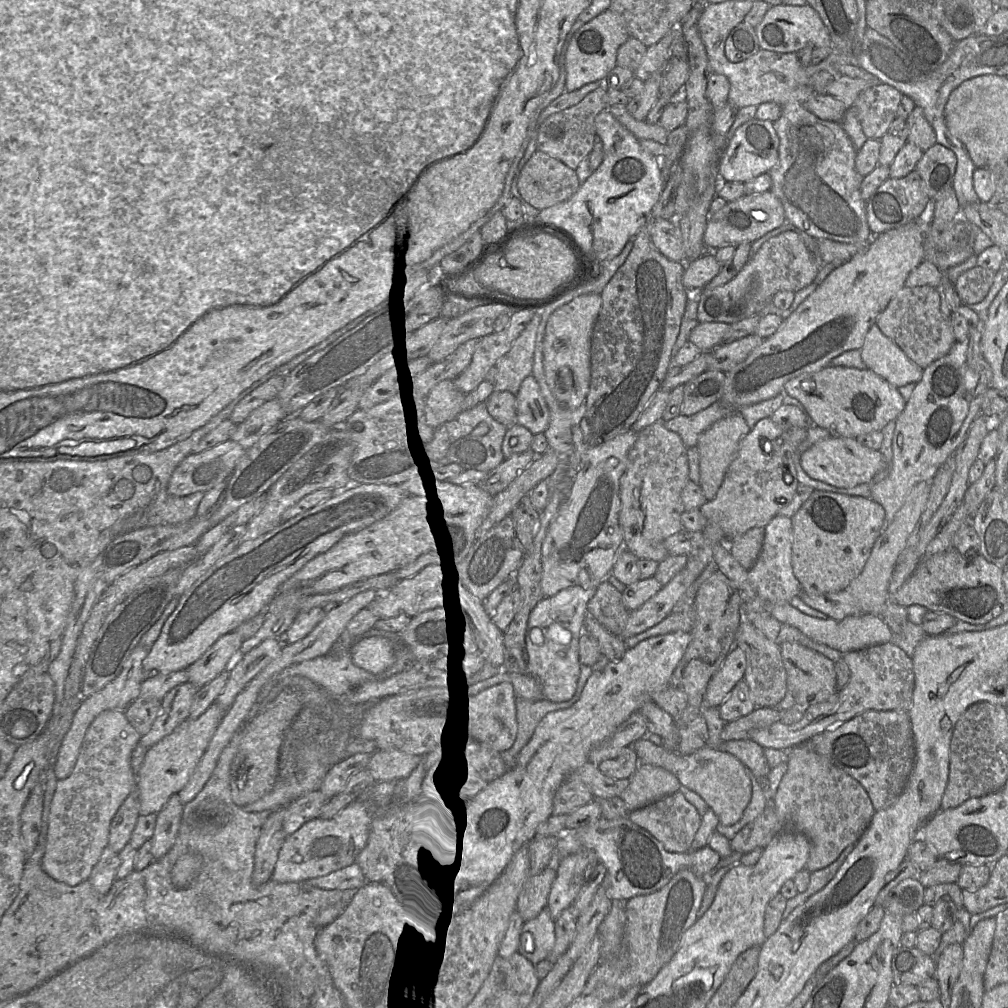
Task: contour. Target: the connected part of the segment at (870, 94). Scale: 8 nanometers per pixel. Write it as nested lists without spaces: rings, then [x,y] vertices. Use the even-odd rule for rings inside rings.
[[[877,83],[862,91],[851,107],[855,107],[867,138],[879,139],[897,117],[902,93],[886,83]]]

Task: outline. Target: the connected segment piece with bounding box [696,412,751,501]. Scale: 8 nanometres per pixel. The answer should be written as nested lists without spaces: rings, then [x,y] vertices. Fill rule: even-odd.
[[[734,412],[730,416],[716,421],[699,435],[696,444],[699,454],[699,485],[708,501],[715,497],[721,487],[726,471],[738,452],[741,440],[750,430],[741,414]]]

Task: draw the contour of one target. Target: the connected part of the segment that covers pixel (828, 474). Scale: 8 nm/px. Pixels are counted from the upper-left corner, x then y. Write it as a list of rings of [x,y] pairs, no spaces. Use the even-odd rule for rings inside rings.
[[[830,436],[811,445],[799,456],[804,471],[816,480],[838,488],[853,488],[860,484],[871,484],[887,468],[879,450],[862,446],[855,438]]]

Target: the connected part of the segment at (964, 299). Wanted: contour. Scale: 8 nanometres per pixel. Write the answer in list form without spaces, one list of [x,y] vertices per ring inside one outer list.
[[[975,266],[963,272],[954,284],[954,289],[963,305],[979,303],[987,296],[996,272]]]

